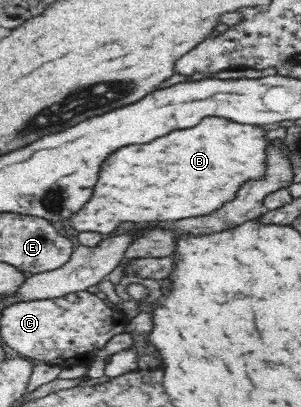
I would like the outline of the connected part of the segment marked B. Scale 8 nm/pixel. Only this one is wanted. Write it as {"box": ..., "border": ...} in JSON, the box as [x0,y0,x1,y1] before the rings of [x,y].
{"box":[69,117,270,234],"border":[[[205,117],[201,119],[201,124],[193,126],[193,128],[185,128],[185,130],[177,130],[177,132],[169,132],[167,136],[161,136],[149,144],[131,144],[131,146],[125,146],[117,152],[113,152],[113,156],[109,156],[105,160],[105,164],[101,166],[101,174],[99,174],[99,182],[95,186],[95,194],[93,198],[85,204],[85,208],[81,208],[77,212],[77,216],[71,216],[69,218],[70,225],[77,232],[98,232],[101,234],[111,234],[119,228],[121,222],[155,222],[155,220],[181,220],[181,218],[191,218],[191,216],[205,216],[205,214],[211,214],[215,212],[217,208],[223,206],[223,202],[231,202],[237,194],[237,190],[241,188],[241,184],[249,182],[249,180],[257,180],[257,178],[263,178],[265,176],[265,168],[267,168],[267,146],[270,142],[267,142],[265,137],[266,131],[263,127],[254,124],[235,124],[231,120],[225,120],[225,118]]]}

